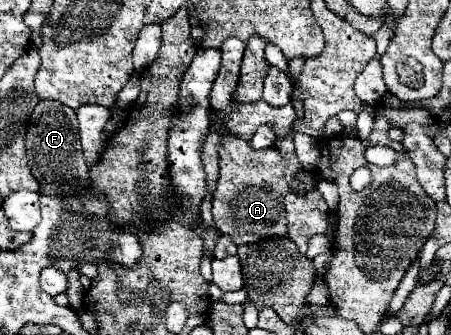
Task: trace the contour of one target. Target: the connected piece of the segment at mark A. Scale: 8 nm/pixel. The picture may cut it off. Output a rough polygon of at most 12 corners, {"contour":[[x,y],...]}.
{"contour":[[226,134],[212,216],[236,246],[288,234],[286,160]]}

